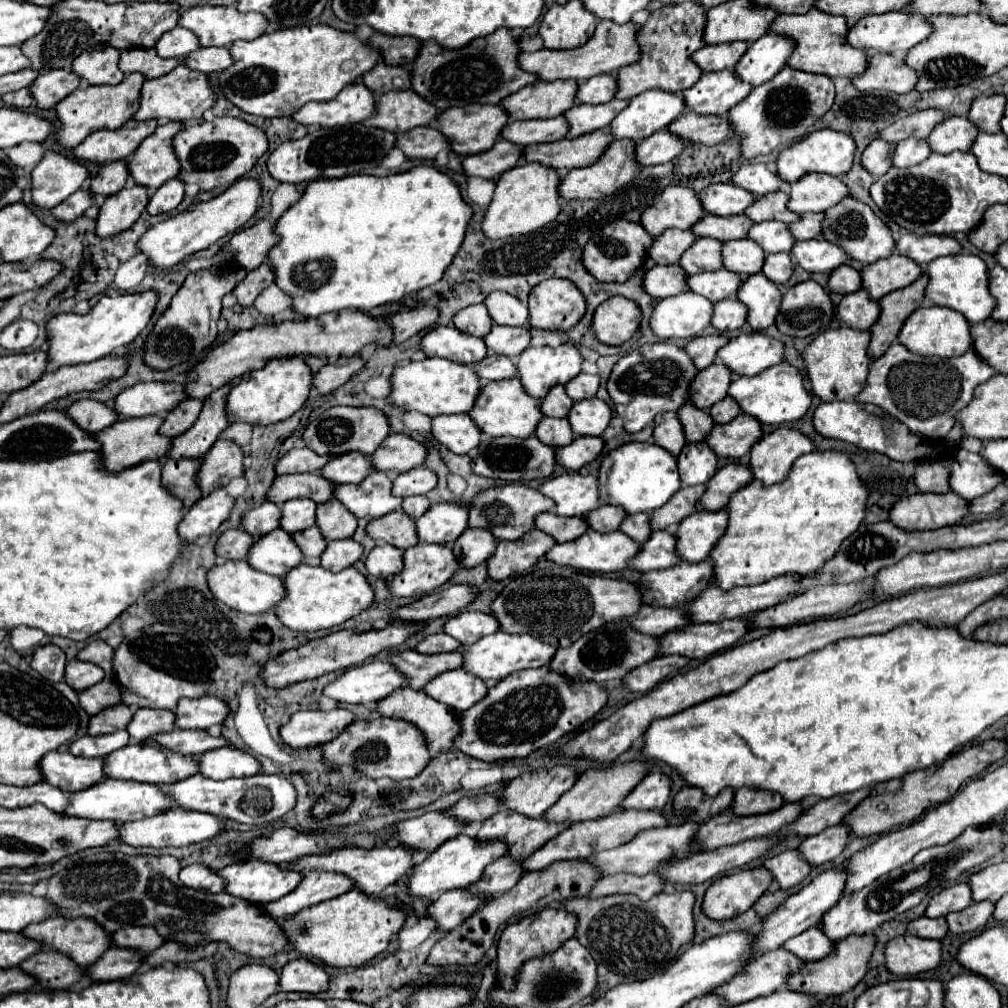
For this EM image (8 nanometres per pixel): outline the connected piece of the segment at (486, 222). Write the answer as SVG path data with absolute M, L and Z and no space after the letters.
M535 162L519 164L517 168L511 168L503 172L497 180L493 200L485 212L483 218L483 234L491 240L507 238L507 236L519 236L535 232L549 222L553 222L559 214L559 182L561 176L553 168L545 168Z

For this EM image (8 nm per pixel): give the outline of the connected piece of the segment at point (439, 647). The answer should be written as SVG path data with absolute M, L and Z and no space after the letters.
M433 634L427 636L417 644L417 652L421 654L441 654L441 652L455 652L459 648L459 642L447 634Z

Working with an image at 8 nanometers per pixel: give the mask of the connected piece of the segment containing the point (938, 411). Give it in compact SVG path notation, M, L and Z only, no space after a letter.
M895 342L881 358L871 362L867 384L855 400L877 404L897 420L905 422L911 432L937 440L945 438L945 434L953 428L957 412L971 402L973 390L987 382L993 374L995 370L971 348L963 356L955 358L927 358L917 356L903 344Z

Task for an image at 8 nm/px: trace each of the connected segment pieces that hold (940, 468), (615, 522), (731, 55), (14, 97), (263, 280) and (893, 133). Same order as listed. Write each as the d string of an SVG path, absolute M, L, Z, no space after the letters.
M919 462L915 470L915 484L921 492L949 492L951 470L939 462Z
M599 506L597 510L587 514L587 522L597 532L613 532L619 528L625 516L627 512L623 512L623 508L619 506Z
M725 42L703 46L701 50L691 54L691 60L703 72L719 72L719 70L733 70L739 58L745 54L747 42Z
M23 88L23 90L17 90L17 92L13 92L13 94L5 94L3 98L1 98L1 102L5 104L5 106L13 106L13 108L17 108L17 110L25 110L25 108L29 108L31 106L31 94L29 94L29 90L27 88Z
M261 264L259 268L251 270L233 290L237 304L251 306L261 290L265 290L269 284L273 284L273 270L267 264Z
M929 108L929 110L919 110L913 112L911 116L905 116L901 120L897 120L895 124L891 124L889 128L885 128L879 138L897 144L905 138L927 138L931 134L931 130L935 128L935 124L943 122L947 118L945 112Z

